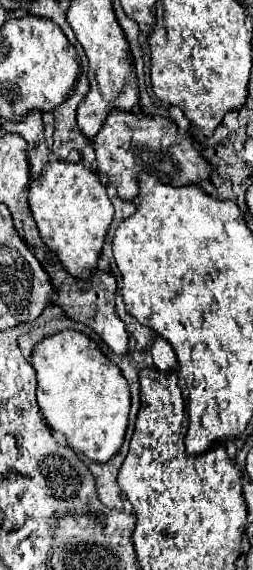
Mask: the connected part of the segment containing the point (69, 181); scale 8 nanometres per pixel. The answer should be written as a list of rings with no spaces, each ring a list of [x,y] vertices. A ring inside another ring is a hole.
[[[50,162],[42,174],[30,182],[28,204],[42,242],[60,258],[62,266],[74,278],[90,278],[96,270],[108,226],[114,216],[114,206],[106,194],[106,186],[88,172],[82,164]]]

